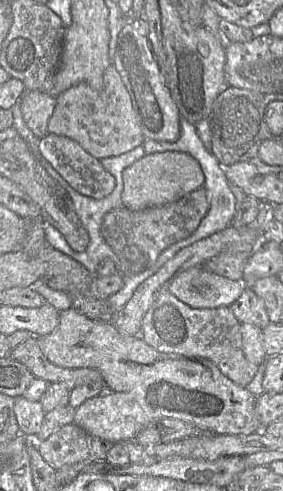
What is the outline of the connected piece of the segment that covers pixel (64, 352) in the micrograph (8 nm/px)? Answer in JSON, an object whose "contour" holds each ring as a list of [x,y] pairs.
{"contour":[[[72,306],[60,312],[59,323],[50,334],[37,338],[39,348],[51,363],[65,368],[98,370],[112,392],[130,394],[155,421],[162,418],[179,419],[215,434],[252,434],[262,430],[255,413],[257,396],[227,378],[206,358],[159,352],[148,345],[140,335],[124,335],[113,323],[93,321]]]}

